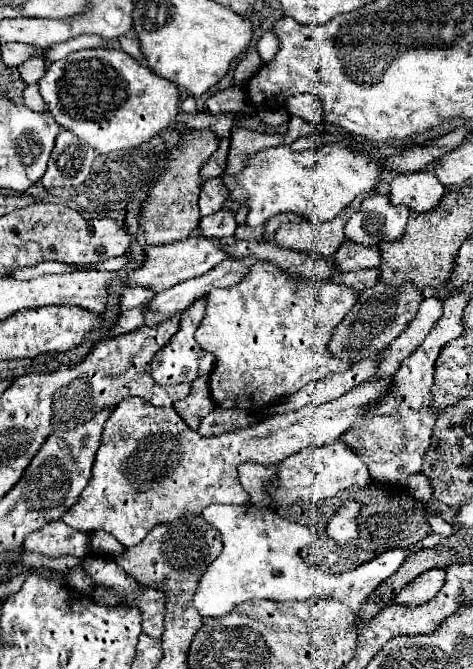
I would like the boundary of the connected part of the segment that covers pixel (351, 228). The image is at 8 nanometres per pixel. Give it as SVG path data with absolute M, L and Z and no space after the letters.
M369 195L345 225L345 237L359 245L397 241L407 227L409 209L395 207L385 195Z

